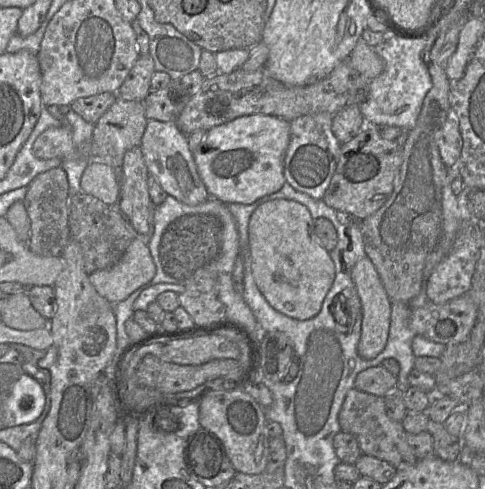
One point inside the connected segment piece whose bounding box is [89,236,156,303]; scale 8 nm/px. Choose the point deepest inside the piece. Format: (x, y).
(136, 268)

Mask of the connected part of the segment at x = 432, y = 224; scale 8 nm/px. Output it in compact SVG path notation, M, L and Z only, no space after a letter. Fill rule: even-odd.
M442 28L436 38L430 61L423 59L432 87L424 98L416 126L408 132L403 145L393 191L378 211L360 220L365 253L375 266L390 302L408 306L423 292L426 280L450 252L455 239L444 228L443 197L445 187L456 178L449 174L435 142L435 133L446 121L451 109L451 80L445 74L445 68L438 64L447 29Z

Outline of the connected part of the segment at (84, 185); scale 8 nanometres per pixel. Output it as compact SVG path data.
M90 163L82 174L81 189L108 205L117 204L120 186L115 168L104 163Z

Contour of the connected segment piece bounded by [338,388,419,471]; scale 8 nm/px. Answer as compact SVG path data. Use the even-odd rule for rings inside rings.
M356 388L350 389L339 412L338 420L341 432L347 432L357 439L362 455L383 460L398 471L408 470L419 461L407 443L408 433L402 424L389 417L383 397Z

